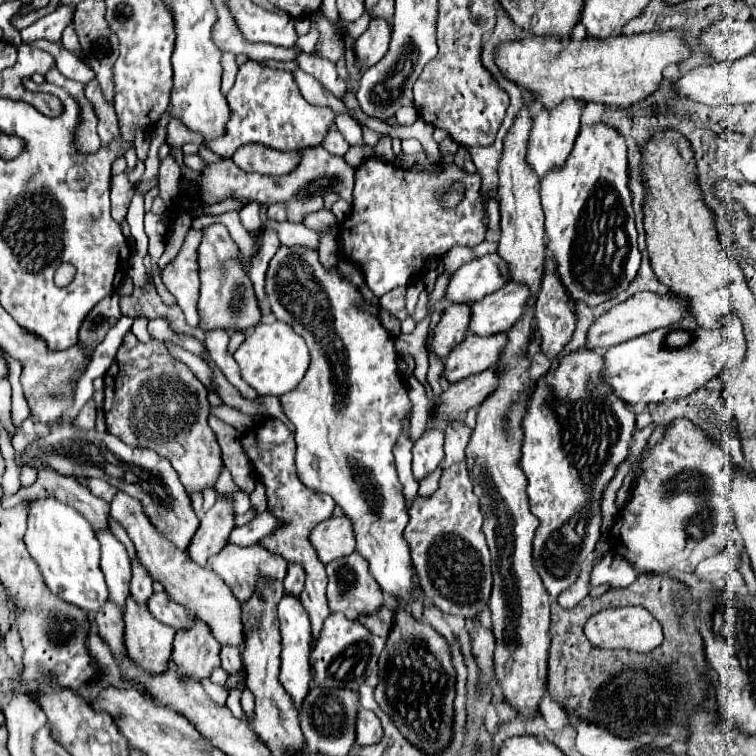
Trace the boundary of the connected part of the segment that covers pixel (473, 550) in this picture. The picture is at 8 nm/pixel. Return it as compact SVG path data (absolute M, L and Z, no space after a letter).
M466 462L444 470L438 490L428 498L416 498L408 514L410 522L404 530L404 538L420 574L424 596L444 614L460 614L472 620L488 606L492 574L490 552L482 534L484 516L472 492Z

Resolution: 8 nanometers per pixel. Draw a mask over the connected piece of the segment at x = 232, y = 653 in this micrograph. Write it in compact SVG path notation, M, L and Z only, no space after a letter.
M222 646L222 650L220 650L220 662L222 662L222 668L228 674L236 672L242 666L240 648L236 648L236 646Z

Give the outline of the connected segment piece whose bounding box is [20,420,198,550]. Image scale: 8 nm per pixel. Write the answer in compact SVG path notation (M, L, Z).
M50 422L48 436L36 438L26 452L22 454L22 464L30 468L50 466L54 472L62 476L84 476L84 478L100 478L112 484L114 488L136 496L148 518L152 520L162 534L172 540L180 550L186 550L190 538L198 530L198 516L192 510L190 496L182 486L176 470L172 468L168 458L162 458L154 450L126 446L120 438L98 430L74 430L72 422Z

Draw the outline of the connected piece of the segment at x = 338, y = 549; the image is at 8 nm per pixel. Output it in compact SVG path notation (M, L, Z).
M332 516L326 522L320 522L310 532L310 542L322 564L328 564L334 558L352 554L354 546L356 546L354 530L346 516L342 516L342 518Z

